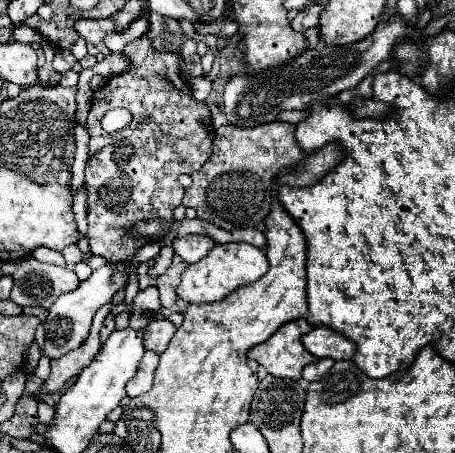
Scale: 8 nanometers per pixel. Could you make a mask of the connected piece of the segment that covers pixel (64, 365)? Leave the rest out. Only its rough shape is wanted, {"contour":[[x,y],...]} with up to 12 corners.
{"contour":[[109,305],[93,317],[85,345],[51,361],[43,391],[59,391],[89,365],[101,347],[99,331]]}

